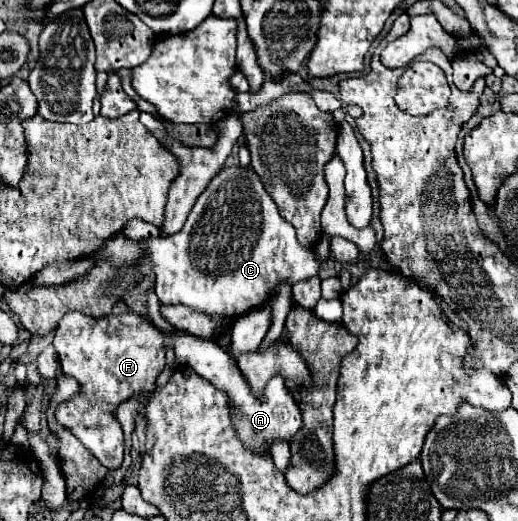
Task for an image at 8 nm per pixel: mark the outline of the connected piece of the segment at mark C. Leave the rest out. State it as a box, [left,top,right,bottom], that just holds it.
[98,166,320,318]

